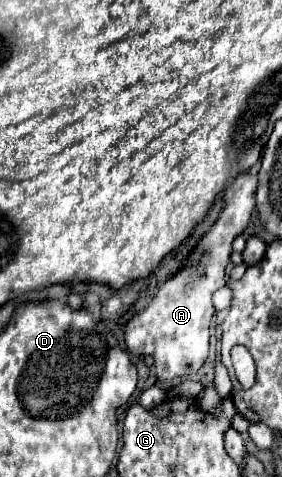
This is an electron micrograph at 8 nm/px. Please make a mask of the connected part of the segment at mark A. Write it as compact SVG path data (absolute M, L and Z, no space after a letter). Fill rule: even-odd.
M242 173L234 179L232 185L224 189L222 211L218 221L210 231L198 241L198 245L188 253L182 267L158 285L152 301L138 311L124 329L126 347L134 355L152 355L156 359L156 379L170 381L176 377L196 373L208 357L208 339L210 339L210 319L214 313L212 295L226 285L226 265L232 253L232 241L240 235L252 215L254 195L256 195L258 177L252 173Z

